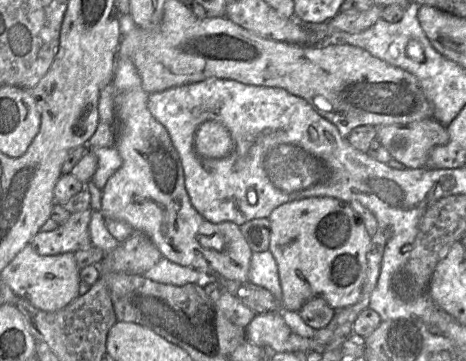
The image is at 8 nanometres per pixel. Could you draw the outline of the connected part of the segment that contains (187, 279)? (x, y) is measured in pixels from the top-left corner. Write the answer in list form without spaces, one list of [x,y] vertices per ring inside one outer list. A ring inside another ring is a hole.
[[[162,257],[154,267],[142,276],[157,283],[174,286],[204,283],[204,276],[199,271],[172,263],[165,257]]]

